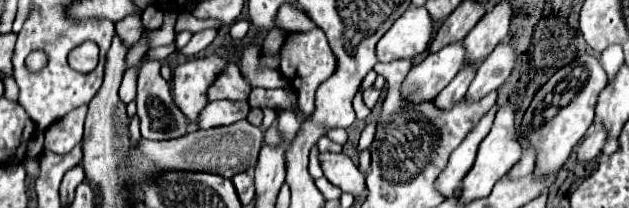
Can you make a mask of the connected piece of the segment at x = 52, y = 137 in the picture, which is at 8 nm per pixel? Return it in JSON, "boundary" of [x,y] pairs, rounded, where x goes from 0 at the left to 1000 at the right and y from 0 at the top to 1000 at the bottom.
{"boundary":[[[137,505],[118,524],[108,543],[108,563],[99,563],[95,582],[83,591],[79,620],[73,620],[73,707],[79,707],[83,736],[108,736],[121,688],[130,678],[130,601],[137,563]]]}

